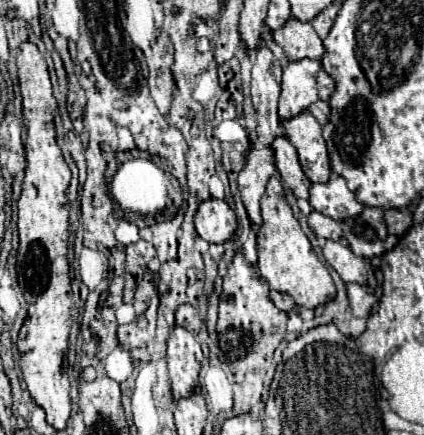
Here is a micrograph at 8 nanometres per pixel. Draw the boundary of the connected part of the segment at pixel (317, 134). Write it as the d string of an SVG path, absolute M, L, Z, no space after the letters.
M303 111L297 117L283 123L287 139L295 145L299 153L299 163L305 171L305 175L313 183L327 183L333 177L327 145L323 139L323 127L317 123L317 119Z

